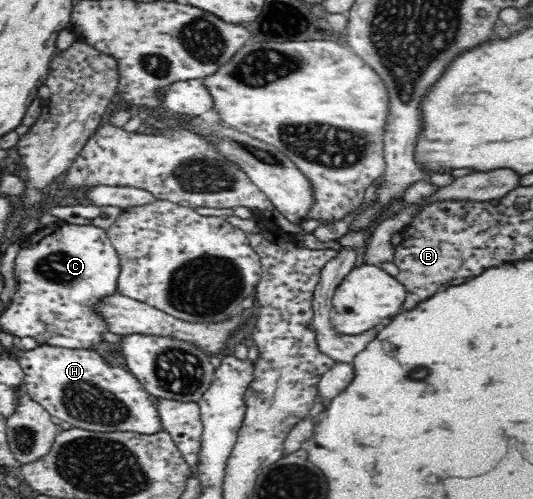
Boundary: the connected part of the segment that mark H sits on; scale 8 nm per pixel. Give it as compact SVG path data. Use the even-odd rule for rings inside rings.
M39 345L32 350L21 350L18 363L24 372L22 387L28 395L45 410L72 427L93 432L138 432L139 434L157 434L161 431L161 417L152 395L143 387L139 379L127 368L117 368L109 364L94 349L63 348L61 346Z

